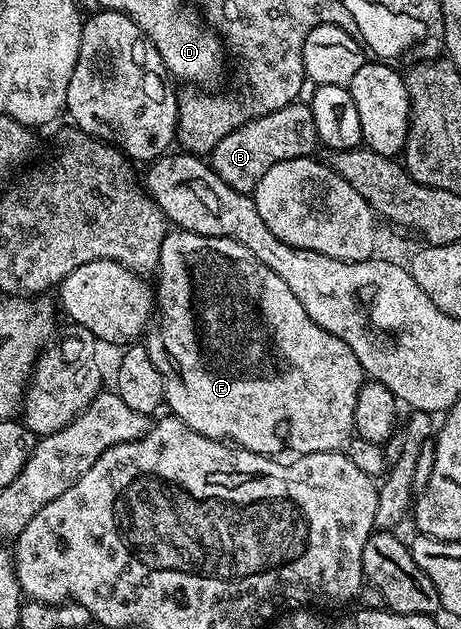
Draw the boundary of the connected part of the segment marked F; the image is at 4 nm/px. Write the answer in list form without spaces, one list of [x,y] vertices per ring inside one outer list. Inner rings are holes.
[[[170,230],[163,245],[159,249],[159,257],[155,268],[155,322],[148,328],[144,336],[143,345],[147,353],[151,353],[151,361],[155,361],[155,369],[163,377],[166,408],[170,407],[172,414],[184,421],[188,427],[195,429],[195,433],[205,435],[208,439],[220,439],[230,445],[244,447],[246,451],[253,451],[257,455],[270,457],[280,456],[280,451],[293,450],[294,456],[336,451],[344,448],[354,434],[355,401],[359,401],[359,389],[367,382],[363,365],[359,365],[359,357],[351,353],[351,345],[347,345],[339,337],[327,333],[311,317],[307,317],[307,309],[299,305],[299,297],[287,289],[287,281],[279,277],[251,249],[239,245],[239,241],[227,237],[207,237],[199,233]]]

